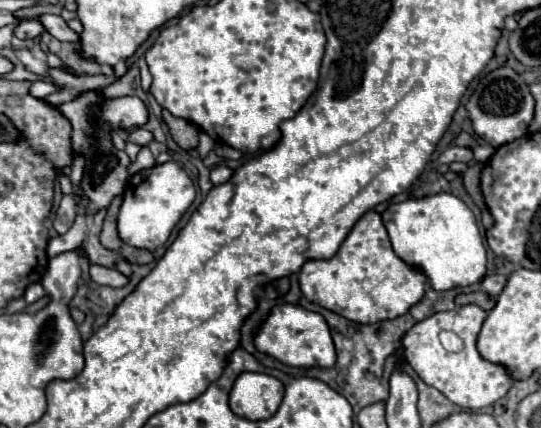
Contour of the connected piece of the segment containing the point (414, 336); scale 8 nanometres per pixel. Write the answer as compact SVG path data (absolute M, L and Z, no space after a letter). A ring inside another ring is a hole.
M467 304L449 312L437 312L431 318L415 324L405 336L403 336L403 346L405 346L405 358L409 366L415 370L415 374L429 386L437 388L441 394L445 394L453 404L465 408L465 410L479 410L487 408L499 398L507 394L507 390L513 384L513 378L503 370L503 366L485 362L479 352L477 352L477 336L481 330L481 324L485 320L485 310ZM441 330L453 330L457 336L463 338L465 348L461 352L447 352L441 342L439 342L439 332Z

